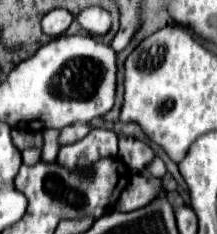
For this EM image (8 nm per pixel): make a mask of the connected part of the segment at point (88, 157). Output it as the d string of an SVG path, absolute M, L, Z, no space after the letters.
M92 130L76 144L62 146L58 160L66 168L90 168L100 158L118 156L118 138L112 130Z

